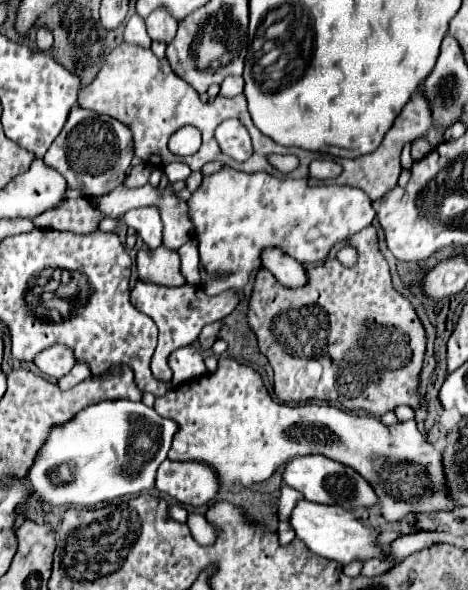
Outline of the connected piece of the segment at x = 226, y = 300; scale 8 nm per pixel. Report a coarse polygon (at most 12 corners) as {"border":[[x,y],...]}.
{"border":[[139,281],[131,303],[159,327],[153,375],[171,381],[169,353],[235,309],[233,289]]}

